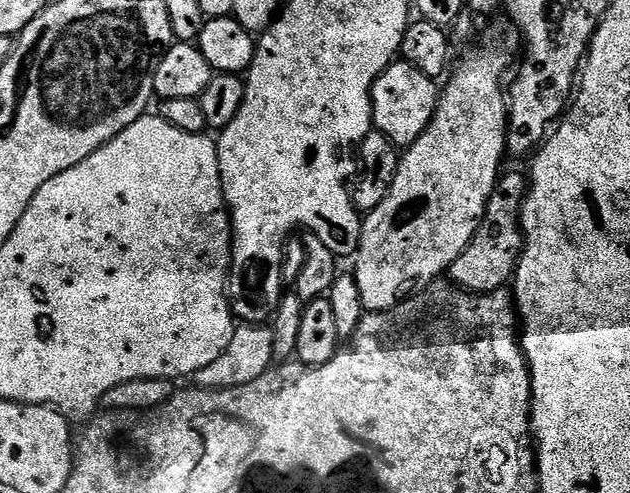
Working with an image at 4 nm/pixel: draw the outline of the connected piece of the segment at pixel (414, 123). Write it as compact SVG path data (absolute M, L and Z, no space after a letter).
M404 59L394 60L393 64L377 76L373 85L373 129L387 135L391 143L398 147L408 147L427 131L437 110L439 85L423 70Z

